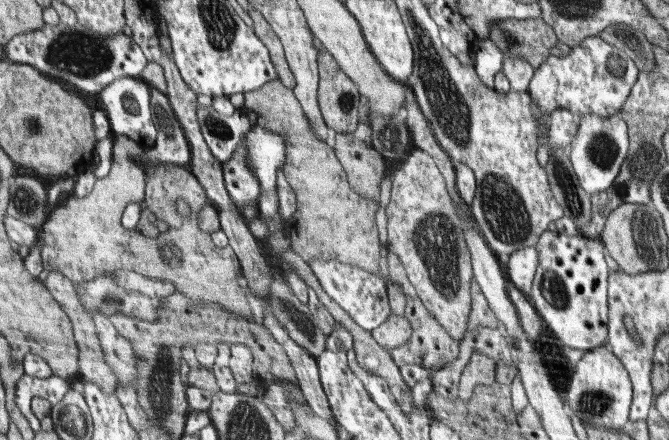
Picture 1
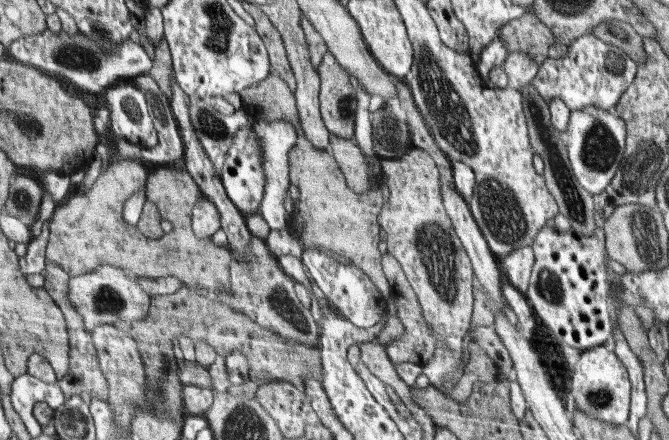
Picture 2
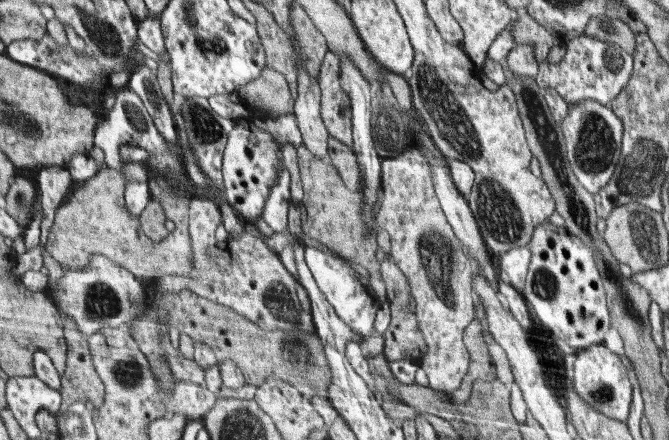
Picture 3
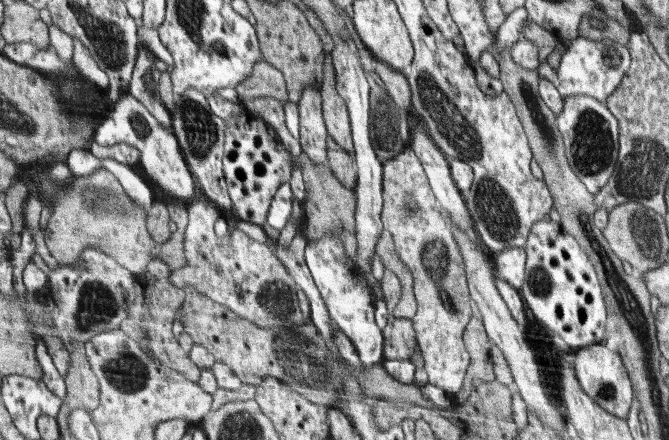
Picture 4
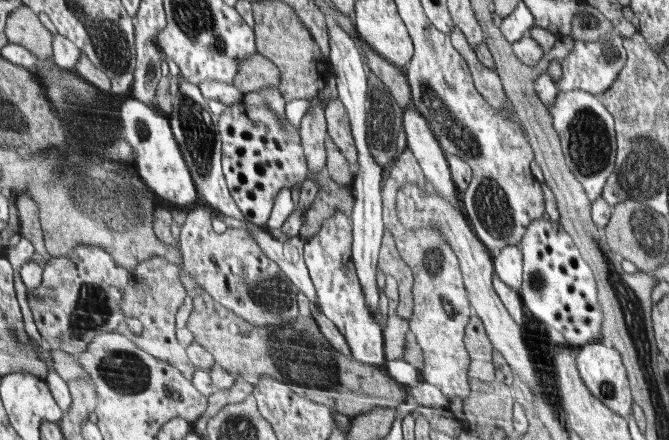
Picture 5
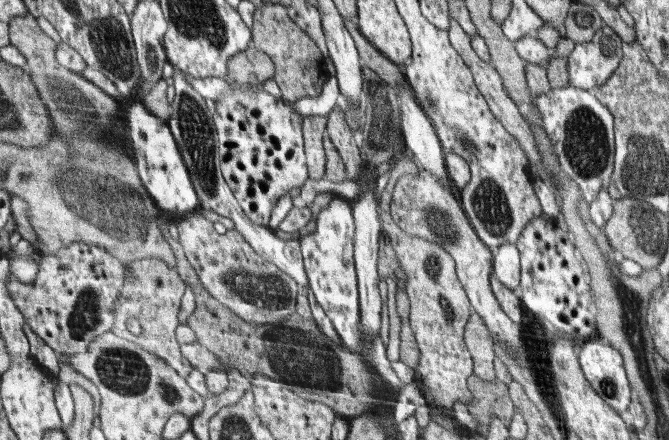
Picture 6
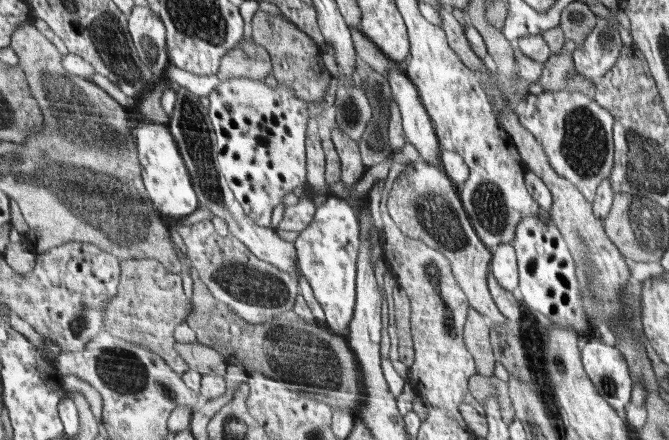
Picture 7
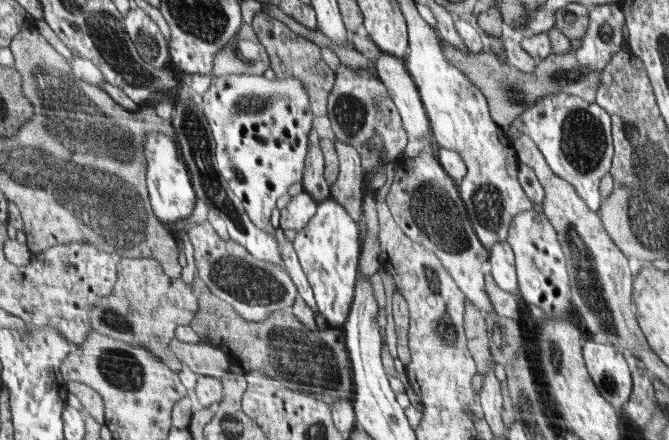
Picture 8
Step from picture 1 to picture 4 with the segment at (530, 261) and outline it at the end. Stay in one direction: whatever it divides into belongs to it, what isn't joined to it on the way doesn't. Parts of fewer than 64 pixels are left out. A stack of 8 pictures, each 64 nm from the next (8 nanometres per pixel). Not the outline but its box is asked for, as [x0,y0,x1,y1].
[493,247,526,290]

